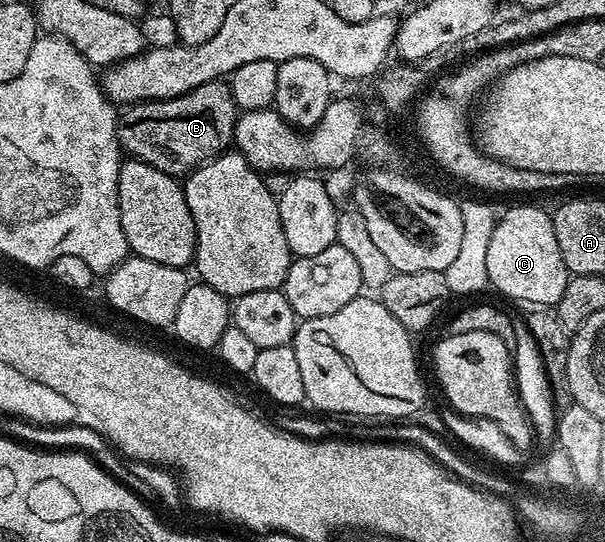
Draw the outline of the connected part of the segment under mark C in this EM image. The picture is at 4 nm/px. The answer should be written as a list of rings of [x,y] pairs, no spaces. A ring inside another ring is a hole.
[[[512,206],[508,211],[499,215],[496,227],[494,228],[494,236],[490,236],[490,249],[486,251],[486,272],[488,273],[488,281],[491,289],[501,290],[508,298],[517,298],[520,302],[535,306],[555,307],[558,300],[562,300],[562,292],[566,292],[566,284],[569,280],[568,269],[562,260],[562,252],[558,252],[558,239],[554,237],[554,224],[552,223],[551,213],[546,209],[539,210],[536,206]]]

